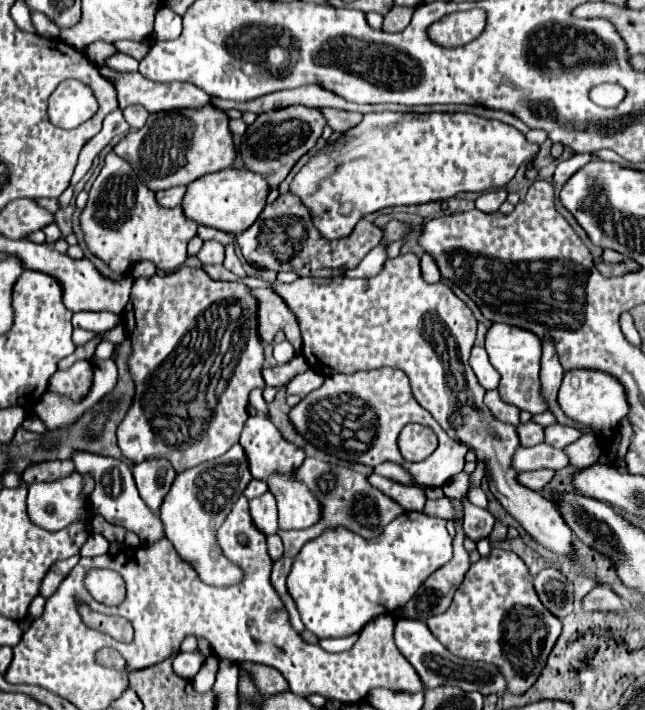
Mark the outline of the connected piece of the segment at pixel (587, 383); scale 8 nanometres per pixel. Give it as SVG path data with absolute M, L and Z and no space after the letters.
M576 369L576 371L564 373L564 381L558 391L558 403L568 419L590 427L594 437L604 445L604 449L610 447L610 441L614 437L618 423L628 415L628 403L626 403L622 385L614 377L600 371Z

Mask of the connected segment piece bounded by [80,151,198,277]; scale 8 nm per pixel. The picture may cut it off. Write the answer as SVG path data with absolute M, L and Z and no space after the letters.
M110 151L98 179L90 189L88 203L82 209L80 227L88 249L118 277L126 277L140 261L152 261L166 273L184 265L188 257L186 245L196 235L198 225L184 217L182 207L160 207L154 199L154 191L140 183L130 163Z

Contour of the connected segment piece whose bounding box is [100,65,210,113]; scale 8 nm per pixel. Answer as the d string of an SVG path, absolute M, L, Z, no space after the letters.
M106 65L100 67L100 75L114 81L114 87L118 91L120 109L126 109L128 105L142 105L142 107L146 107L148 113L158 113L158 111L196 109L196 107L210 105L210 97L202 89L198 89L190 83L154 83L154 81L142 77L140 73L118 73L118 71L112 71Z

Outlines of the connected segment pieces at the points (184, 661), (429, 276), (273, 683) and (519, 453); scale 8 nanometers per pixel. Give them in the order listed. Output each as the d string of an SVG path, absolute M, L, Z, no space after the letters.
M204 638L197 639L199 650L196 653L180 652L174 657L174 671L176 671L176 675L189 681L193 680L200 670L205 659L204 657L212 653L209 650L209 643Z
M428 253L422 255L422 259L420 259L420 267L422 267L422 277L424 277L424 281L430 281L430 283L440 281L440 271L438 271L434 259L432 259Z
M240 663L240 665L246 667L246 671L250 671L256 677L256 685L264 689L264 693L280 693L288 689L288 683L280 671L258 663Z
M540 443L536 447L520 447L516 449L516 457L512 459L512 465L520 471L534 471L534 469L564 469L568 467L568 457L546 443Z

